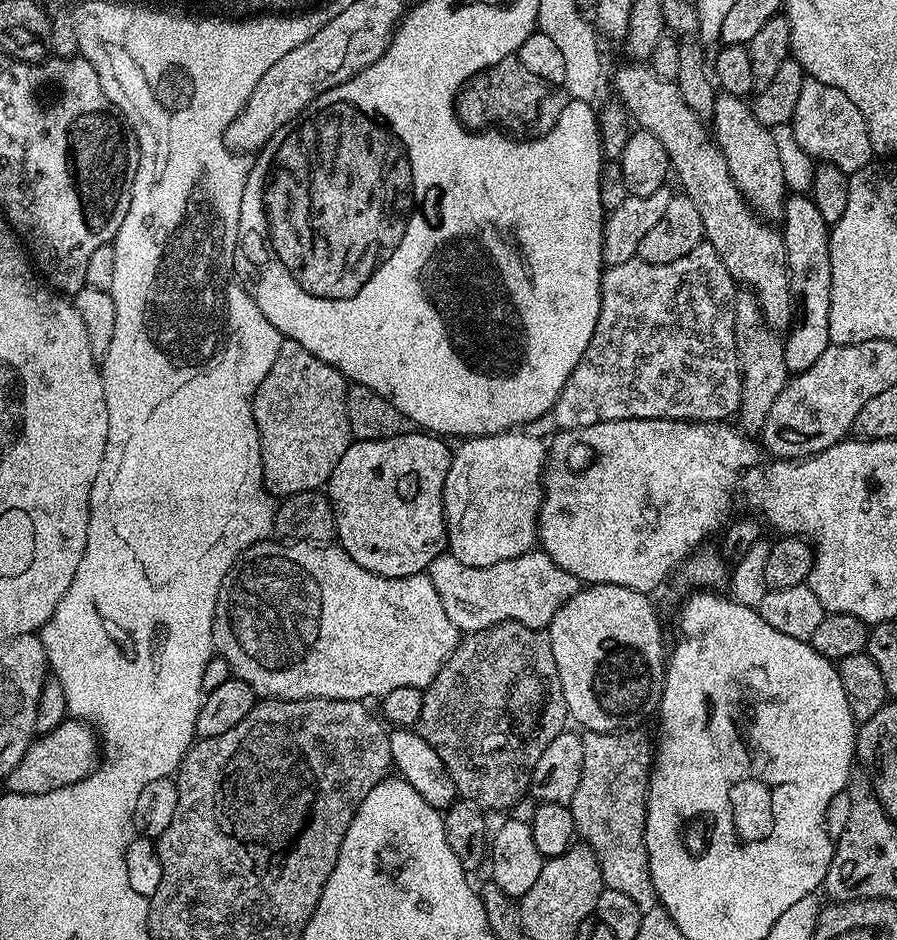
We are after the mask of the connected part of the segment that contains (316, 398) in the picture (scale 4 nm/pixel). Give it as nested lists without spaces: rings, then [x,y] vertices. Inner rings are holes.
[[[285,339],[274,366],[252,395],[252,413],[258,426],[264,485],[273,498],[323,489],[338,458],[346,454],[354,437],[346,418],[346,394],[350,387],[334,366],[314,358],[310,350]]]

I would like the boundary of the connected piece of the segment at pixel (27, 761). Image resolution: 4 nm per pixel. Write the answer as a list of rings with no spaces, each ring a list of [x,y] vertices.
[[[69,718],[54,730],[40,734],[22,756],[22,762],[10,770],[7,791],[13,796],[41,796],[82,782],[98,767],[98,736],[91,724]]]

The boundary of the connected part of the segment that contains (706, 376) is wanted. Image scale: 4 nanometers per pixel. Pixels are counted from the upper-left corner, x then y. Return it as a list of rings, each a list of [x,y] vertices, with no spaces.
[[[706,242],[694,246],[690,254],[682,254],[682,258],[674,258],[674,262],[665,264],[647,264],[639,258],[627,260],[621,264],[609,264],[600,275],[600,313],[598,314],[598,326],[594,326],[594,334],[590,338],[590,346],[586,346],[586,352],[574,366],[566,386],[558,394],[550,413],[560,430],[569,428],[585,428],[594,426],[598,422],[607,420],[719,420],[727,421],[735,417],[740,410],[742,398],[742,378],[740,377],[740,357],[736,354],[736,339],[734,338],[734,310],[736,309],[737,281],[722,266],[722,258]]]

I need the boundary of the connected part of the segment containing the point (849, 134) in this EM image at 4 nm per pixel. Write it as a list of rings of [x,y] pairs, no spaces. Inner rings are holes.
[[[805,79],[802,90],[798,90],[798,104],[794,106],[791,125],[794,138],[804,152],[817,161],[838,166],[838,170],[851,174],[874,159],[866,118],[838,86]]]

